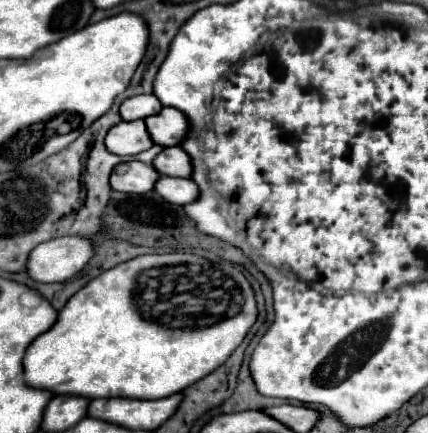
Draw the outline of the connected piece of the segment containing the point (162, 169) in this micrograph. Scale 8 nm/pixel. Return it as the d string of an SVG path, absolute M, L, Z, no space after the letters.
M180 146L174 148L164 148L152 164L162 176L180 176L180 178L190 178L192 176L192 160L186 150Z

